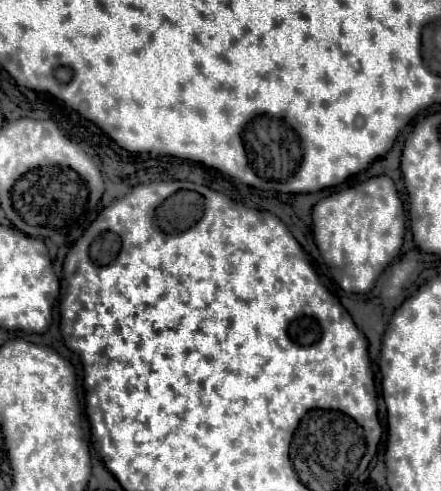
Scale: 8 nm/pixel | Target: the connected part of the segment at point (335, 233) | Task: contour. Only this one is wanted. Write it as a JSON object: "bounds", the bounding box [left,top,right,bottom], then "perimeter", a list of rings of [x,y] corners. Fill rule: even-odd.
{"bounds":[314,175,404,293],"perimeter":[[[386,175],[372,177],[360,187],[342,189],[314,205],[314,239],[334,281],[346,293],[368,293],[386,265],[400,253],[404,243],[404,205]]]}

